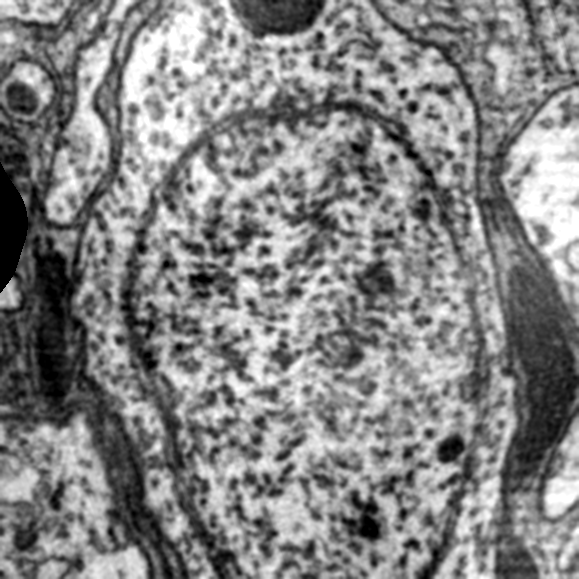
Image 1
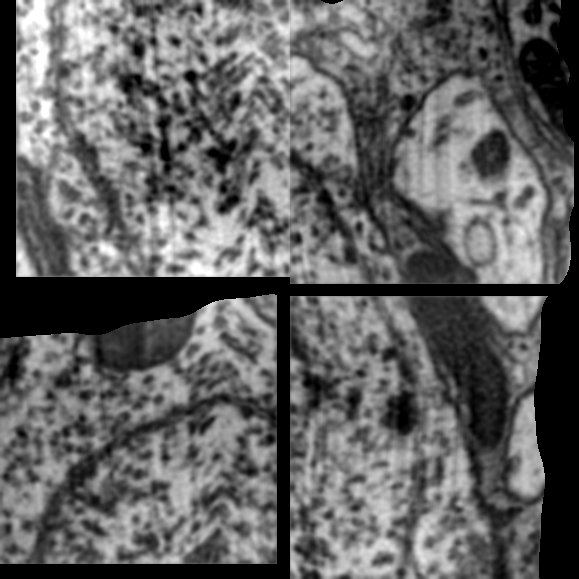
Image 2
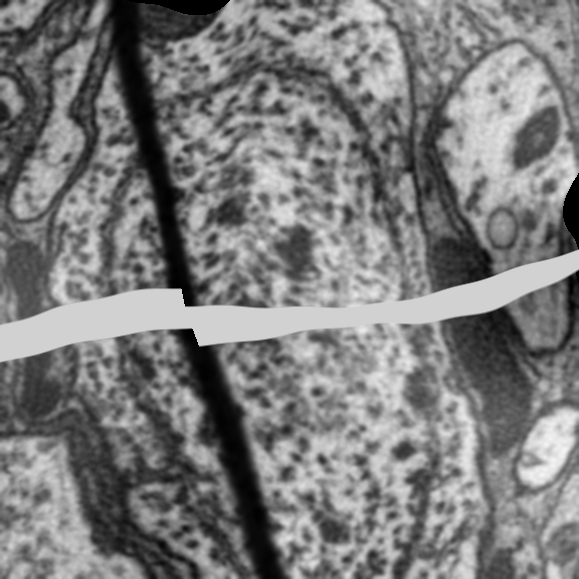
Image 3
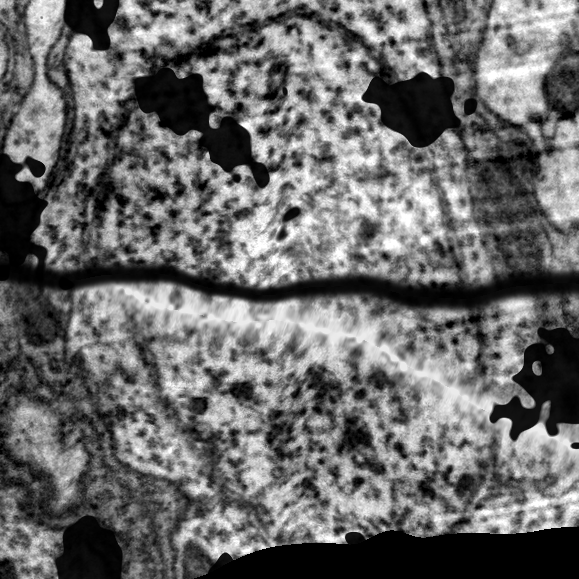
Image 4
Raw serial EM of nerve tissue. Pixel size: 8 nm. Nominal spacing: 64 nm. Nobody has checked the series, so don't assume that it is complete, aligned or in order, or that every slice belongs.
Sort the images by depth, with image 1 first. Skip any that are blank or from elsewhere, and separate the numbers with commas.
1, 3, 2, 4

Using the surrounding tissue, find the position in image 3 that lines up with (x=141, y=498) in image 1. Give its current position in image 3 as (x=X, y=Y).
(x=141, y=504)

